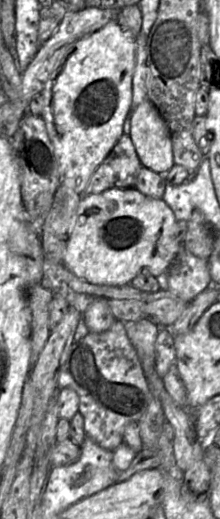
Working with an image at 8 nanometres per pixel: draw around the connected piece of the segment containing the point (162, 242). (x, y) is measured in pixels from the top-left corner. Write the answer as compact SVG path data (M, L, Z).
M112 188L83 196L80 200L69 231L63 264L75 276L90 284L129 285L138 274L156 278L167 272L180 250L181 243L176 238L176 218L166 202L150 198L135 188Z

